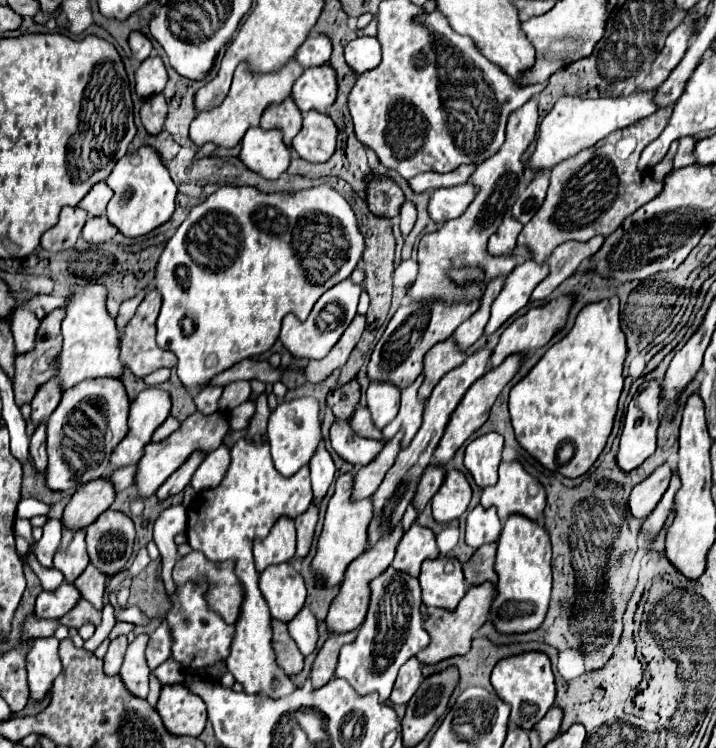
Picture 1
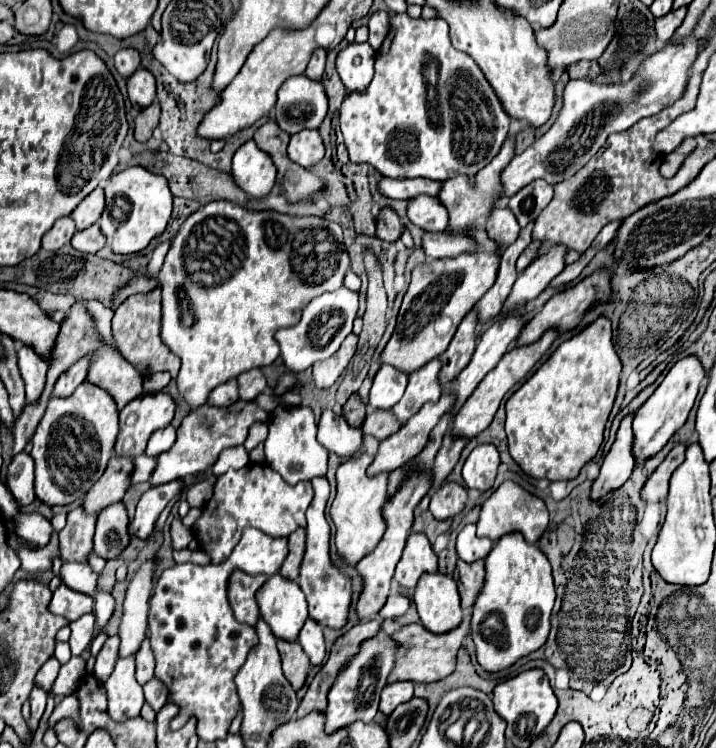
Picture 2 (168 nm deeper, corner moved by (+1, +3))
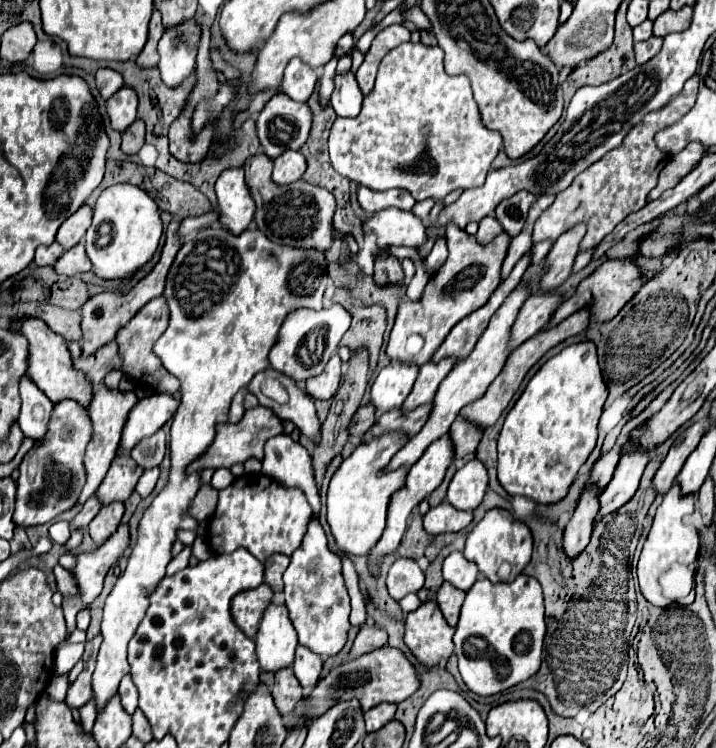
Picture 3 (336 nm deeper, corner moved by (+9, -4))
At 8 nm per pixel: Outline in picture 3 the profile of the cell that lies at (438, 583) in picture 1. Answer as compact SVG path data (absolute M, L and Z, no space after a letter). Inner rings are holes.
M429 601L407 615L403 641L425 669L433 669L453 655L453 633L435 601Z

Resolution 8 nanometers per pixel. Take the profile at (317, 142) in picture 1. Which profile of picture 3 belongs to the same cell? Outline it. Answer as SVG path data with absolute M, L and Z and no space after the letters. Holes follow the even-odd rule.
M287 151L283 155L279 155L273 161L273 181L277 185L289 185L297 179L301 179L301 175L305 173L307 163L305 157L299 151Z

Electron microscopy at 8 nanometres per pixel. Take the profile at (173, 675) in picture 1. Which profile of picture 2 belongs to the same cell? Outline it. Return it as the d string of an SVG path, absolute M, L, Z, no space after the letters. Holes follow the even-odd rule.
M151 678L151 682L147 682L143 690L145 700L153 706L153 710L159 710L167 702L167 688L163 686L163 682L159 682L159 678Z

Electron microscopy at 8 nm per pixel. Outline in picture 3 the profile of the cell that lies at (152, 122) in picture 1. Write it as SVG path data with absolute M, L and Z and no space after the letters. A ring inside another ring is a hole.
M137 119L131 127L127 127L127 131L123 133L123 143L121 143L121 151L127 155L135 155L141 145L145 143L145 123L141 119Z

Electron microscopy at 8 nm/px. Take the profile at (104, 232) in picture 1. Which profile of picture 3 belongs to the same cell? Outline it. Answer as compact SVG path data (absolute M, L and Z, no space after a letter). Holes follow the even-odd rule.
M79 243L79 245L71 247L69 251L65 251L63 257L55 263L55 271L65 277L75 277L79 273L91 271L91 263L85 255L85 245Z

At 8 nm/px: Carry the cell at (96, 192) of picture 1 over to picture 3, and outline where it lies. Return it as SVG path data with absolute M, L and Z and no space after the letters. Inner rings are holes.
M89 205L79 207L79 209L59 227L57 243L59 243L65 251L71 249L73 245L77 245L77 243L85 237L87 227L91 225L91 217L93 217L93 211L91 211Z

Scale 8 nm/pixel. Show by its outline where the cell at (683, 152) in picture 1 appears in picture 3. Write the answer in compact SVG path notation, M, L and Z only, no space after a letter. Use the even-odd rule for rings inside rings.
M693 75L685 83L683 91L671 97L671 101L663 109L657 109L655 113L649 113L647 117L643 117L643 121L635 125L631 133L627 133L627 137L617 149L605 153L603 159L593 163L581 175L577 175L575 181L555 197L555 203L549 209L545 209L541 217L535 221L533 243L545 241L545 239L557 241L557 237L563 231L583 221L587 223L587 235L583 237L581 251L585 251L599 245L599 241L603 241L603 237L609 235L629 213L643 209L647 193L657 185L657 177L665 167L665 153L655 145L653 137L657 131L679 121L687 111L691 111L697 99L699 83L699 75Z

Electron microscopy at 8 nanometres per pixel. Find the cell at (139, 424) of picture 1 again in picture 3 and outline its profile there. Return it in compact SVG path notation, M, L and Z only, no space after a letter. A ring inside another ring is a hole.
M155 393L137 401L123 427L119 453L131 451L143 437L149 437L155 431L159 431L173 417L177 407L179 401L169 393Z

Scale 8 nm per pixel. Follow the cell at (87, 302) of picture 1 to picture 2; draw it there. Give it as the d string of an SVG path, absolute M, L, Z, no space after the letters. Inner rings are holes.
M99 340L99 348L93 350L89 358L91 366L85 380L107 388L119 408L143 394L143 376L119 354L119 348Z

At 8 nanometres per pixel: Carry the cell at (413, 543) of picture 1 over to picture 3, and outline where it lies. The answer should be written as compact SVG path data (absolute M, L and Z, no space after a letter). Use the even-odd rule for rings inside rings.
M395 559L387 573L387 589L395 601L401 601L409 593L417 593L423 581L425 575L413 559Z

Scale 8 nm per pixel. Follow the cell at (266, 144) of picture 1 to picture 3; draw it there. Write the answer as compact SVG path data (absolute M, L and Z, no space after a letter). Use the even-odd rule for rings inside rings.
M227 169L221 173L215 185L217 191L217 213L219 213L219 225L227 229L229 233L243 233L255 213L255 201L249 195L249 189L245 185L243 169Z

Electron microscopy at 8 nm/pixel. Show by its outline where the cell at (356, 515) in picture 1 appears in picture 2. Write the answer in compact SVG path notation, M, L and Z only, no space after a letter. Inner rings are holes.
M365 452L343 462L337 468L337 496L331 504L331 520L335 524L335 546L345 564L357 564L367 552L375 550L379 544L383 532L385 532L385 522L381 516L381 508L385 502L387 494L387 474L379 474L369 478L365 474L367 466L371 464L371 456Z

